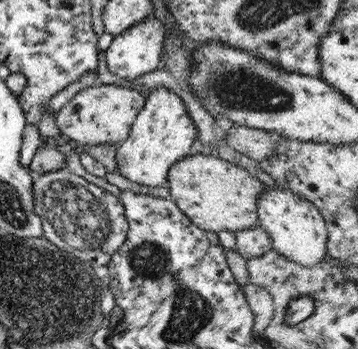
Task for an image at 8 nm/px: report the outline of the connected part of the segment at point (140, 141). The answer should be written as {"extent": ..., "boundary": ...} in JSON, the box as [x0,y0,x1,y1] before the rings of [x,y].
{"extent":[115,85,197,187],"boundary":[[[157,85],[149,89],[144,97],[145,102],[137,112],[127,139],[118,142],[115,149],[115,172],[123,177],[151,187],[166,187],[166,177],[169,167],[179,159],[189,156],[191,145],[197,138],[197,128],[191,122],[185,104],[174,91]]]}

